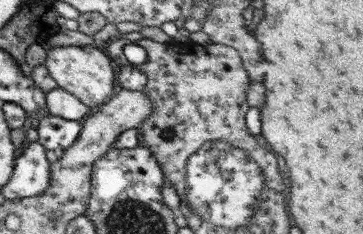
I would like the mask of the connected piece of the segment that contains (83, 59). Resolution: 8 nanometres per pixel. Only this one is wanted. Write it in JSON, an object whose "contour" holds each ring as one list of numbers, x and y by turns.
{"contour":[[99,45,49,48,45,64,57,85,77,96,83,104,89,106,92,112,109,103,115,97,115,92,119,90,118,74,115,74,113,60,103,50,99,50]]}

